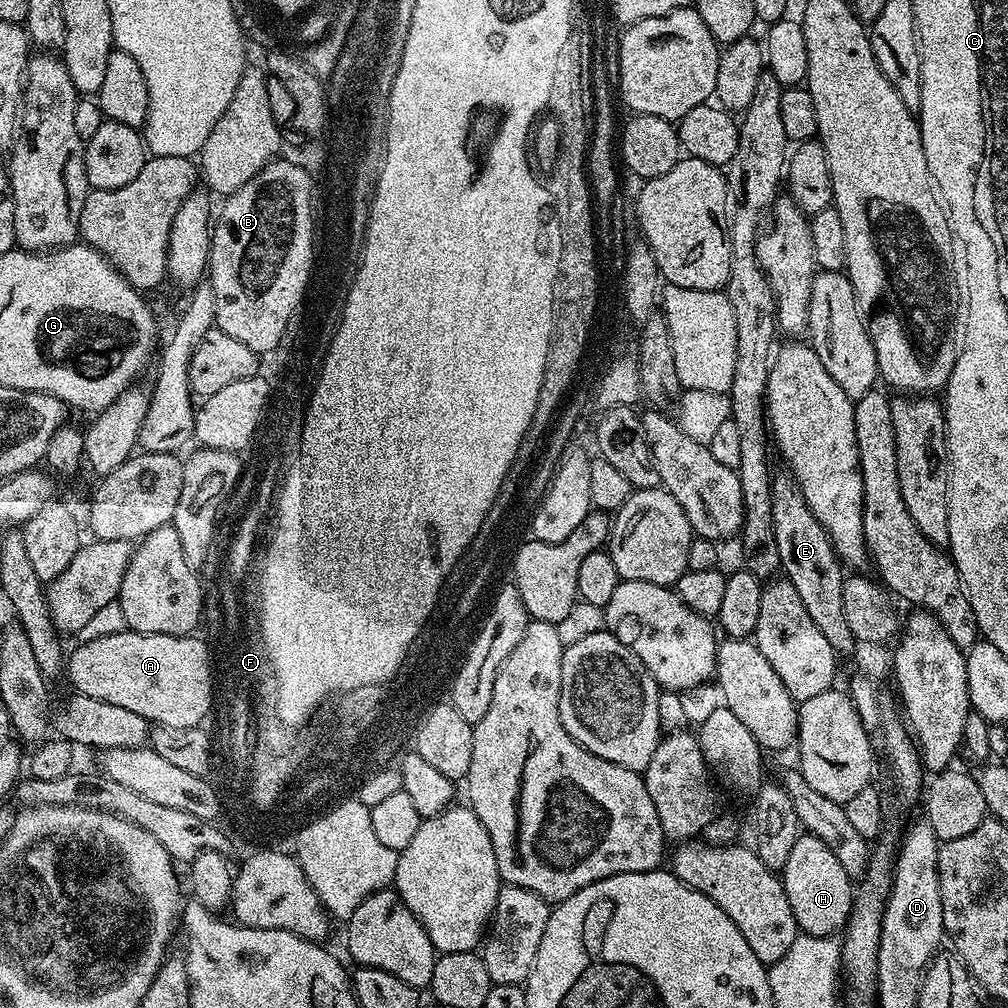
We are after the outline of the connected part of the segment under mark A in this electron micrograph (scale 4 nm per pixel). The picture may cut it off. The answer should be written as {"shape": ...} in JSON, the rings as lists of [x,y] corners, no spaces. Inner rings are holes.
{"shape":[[[131,630],[96,634],[67,653],[66,676],[68,672],[68,680],[77,693],[132,710],[153,725],[194,728],[205,723],[203,720],[209,718],[214,703],[214,660],[208,657],[208,648],[198,637],[196,634],[171,636]]]}

